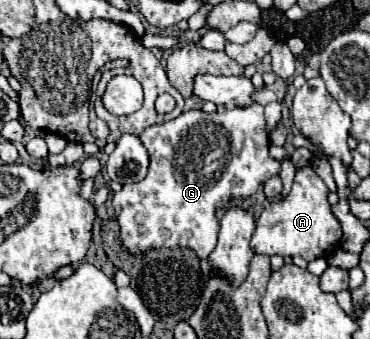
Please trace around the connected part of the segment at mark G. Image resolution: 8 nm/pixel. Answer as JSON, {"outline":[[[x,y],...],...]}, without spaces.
{"outline":[[[261,104],[213,114],[203,110],[187,110],[171,122],[145,128],[141,142],[145,144],[151,158],[145,180],[137,184],[125,184],[119,192],[113,194],[113,210],[121,228],[121,246],[129,254],[143,256],[147,250],[155,248],[187,246],[195,250],[201,260],[205,260],[217,244],[219,220],[215,212],[225,208],[233,198],[245,200],[253,196],[267,178],[277,176],[281,170],[281,162],[269,156],[271,142]]]}

